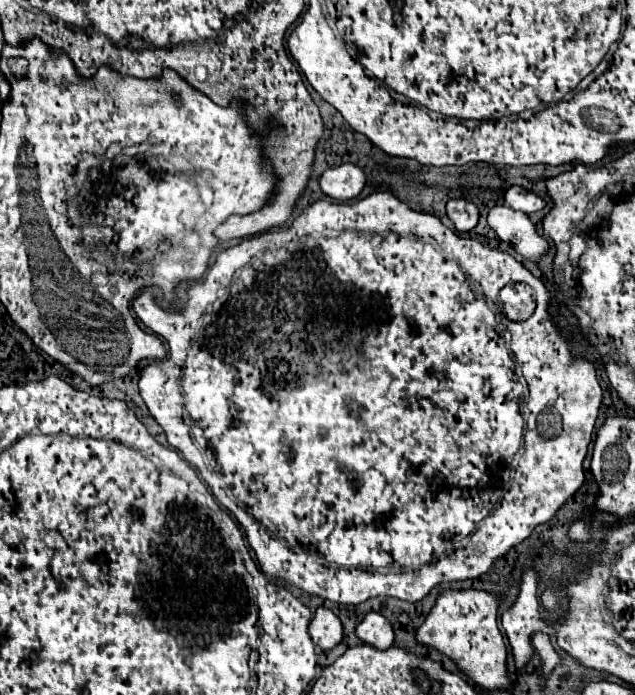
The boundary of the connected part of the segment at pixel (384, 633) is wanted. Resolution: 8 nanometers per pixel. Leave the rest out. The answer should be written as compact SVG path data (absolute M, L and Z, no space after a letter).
M369 612L363 618L363 622L357 626L355 634L363 644L369 644L377 650L385 650L393 644L393 628L391 628L389 620L385 620L377 612Z

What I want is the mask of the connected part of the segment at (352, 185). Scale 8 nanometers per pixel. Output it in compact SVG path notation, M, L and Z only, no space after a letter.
M347 162L347 164L341 164L337 168L329 168L321 176L319 184L321 184L321 190L329 198L345 202L345 200L353 200L361 194L363 186L365 186L365 174L361 168Z

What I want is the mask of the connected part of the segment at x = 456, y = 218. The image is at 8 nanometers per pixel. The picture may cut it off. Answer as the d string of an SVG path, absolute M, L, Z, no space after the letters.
M449 200L447 202L447 216L459 232L469 232L479 222L477 206L467 200Z

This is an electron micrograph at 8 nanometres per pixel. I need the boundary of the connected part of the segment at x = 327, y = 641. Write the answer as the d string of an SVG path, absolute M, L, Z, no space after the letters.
M317 608L309 624L309 636L321 650L333 650L341 642L341 620L327 608Z

